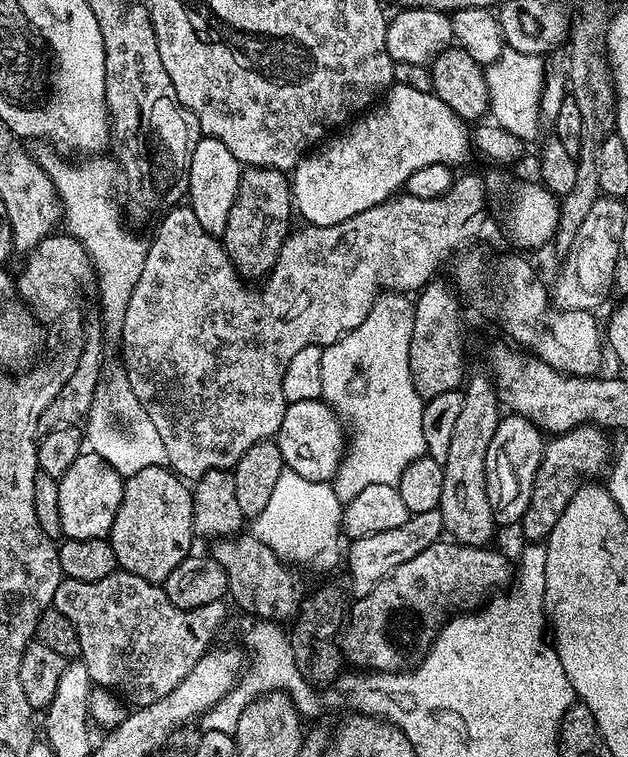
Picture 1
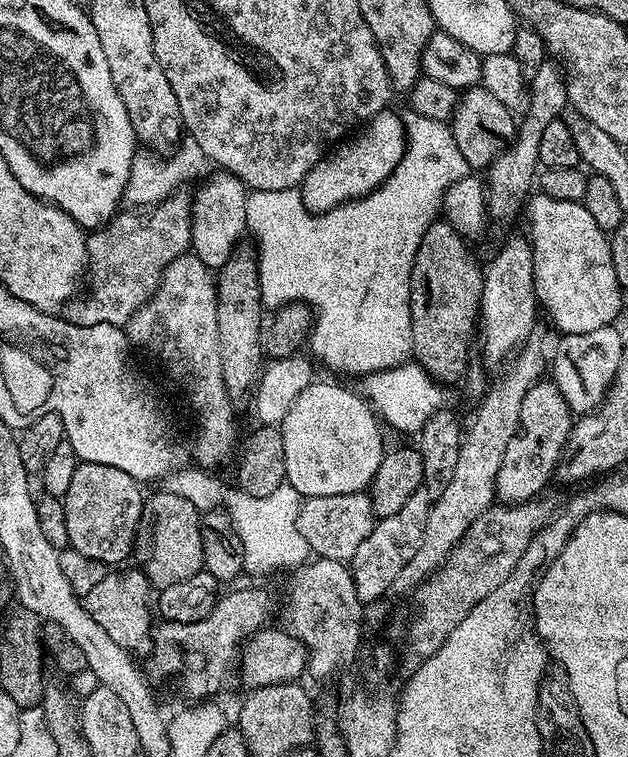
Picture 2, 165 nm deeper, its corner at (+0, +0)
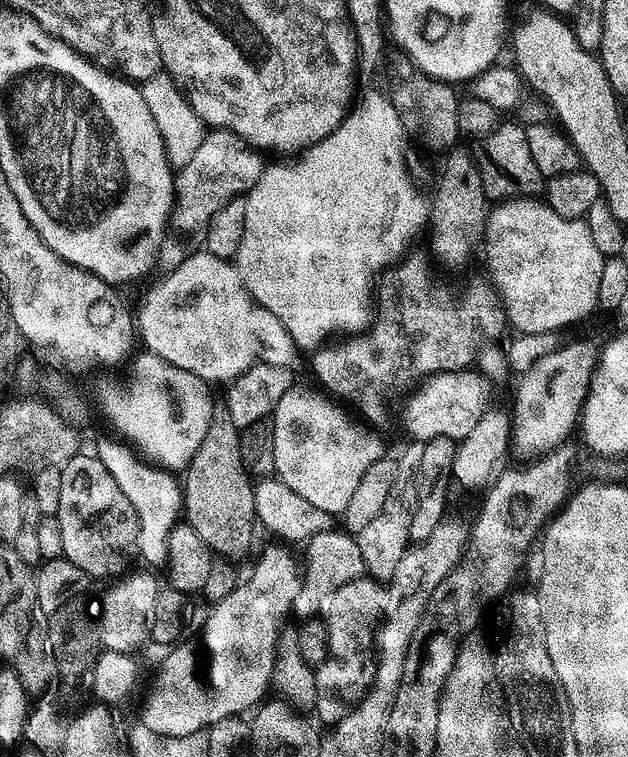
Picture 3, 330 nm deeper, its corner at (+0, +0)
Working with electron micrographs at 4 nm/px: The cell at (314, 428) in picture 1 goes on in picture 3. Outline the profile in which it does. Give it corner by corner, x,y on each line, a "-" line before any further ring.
294,384
282,396
273,412
271,425
274,430
275,473
284,485
305,498
306,502
311,502
320,510
326,510
327,513
338,516
344,512
347,503
355,493
355,488
362,482
362,476
366,470
374,462
385,457
384,442
375,433
377,432
375,429
363,421
356,422
342,409
345,407
336,403
323,391
312,388

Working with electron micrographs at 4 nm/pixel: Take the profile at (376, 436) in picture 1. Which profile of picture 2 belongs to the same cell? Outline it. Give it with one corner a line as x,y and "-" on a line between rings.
415,114
409,115
406,120
406,147
404,149
404,156
400,160
400,165
395,168
390,174
390,178
385,180
380,187
375,188
369,196
360,196
356,200
349,200
346,204
340,204
336,208
332,208
329,212
312,212
305,205
304,200
300,196
299,191
295,188
287,188
286,190
262,190
261,192
252,190
249,191
248,201
246,202
246,222
250,232
256,235
254,239
254,247
258,253
258,259
260,262
260,299
265,305
272,304
276,300
276,292
324,292
320,296
320,313
315,313
314,323
310,329
310,344
312,340
312,352
329,368
332,372
341,372
344,376
357,376
357,378
363,378
369,376
371,372
382,372
390,370
391,368
397,368
402,363
405,363
411,357
412,354
412,323
410,322
410,274
412,273
412,263
414,262
414,254
418,254
418,246
422,242
422,234
426,234
426,230
432,225
432,221
437,219
438,213
442,208
442,201
444,199
444,192
454,182
458,182
464,176
469,175
470,169
466,158
462,154
462,150
458,148
458,142
454,140
454,134
451,127
443,120
435,120
434,118
422,118

